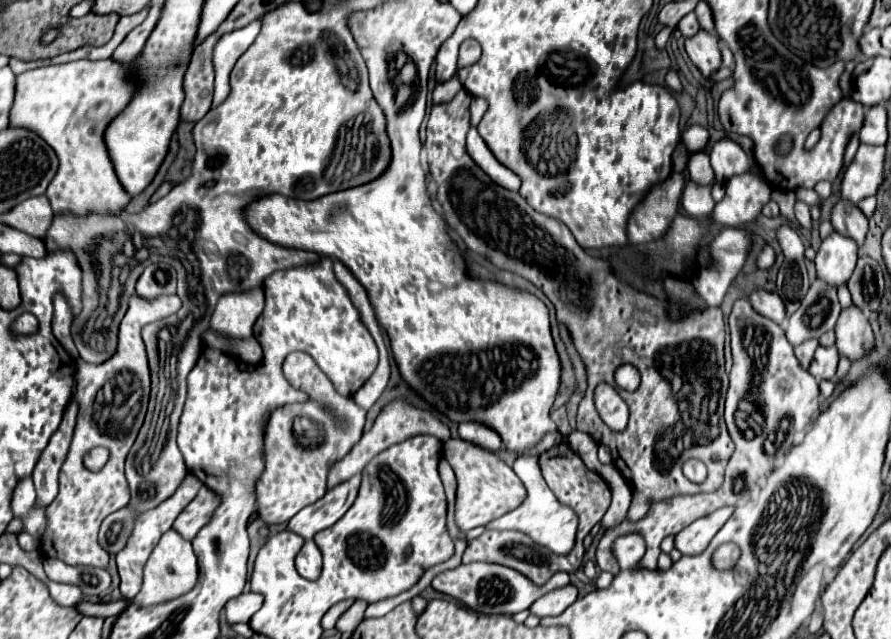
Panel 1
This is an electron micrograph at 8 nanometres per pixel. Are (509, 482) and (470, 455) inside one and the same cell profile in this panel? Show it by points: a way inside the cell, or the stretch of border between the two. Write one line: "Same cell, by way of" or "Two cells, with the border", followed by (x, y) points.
Same cell, by way of (509, 477), (493, 462)

